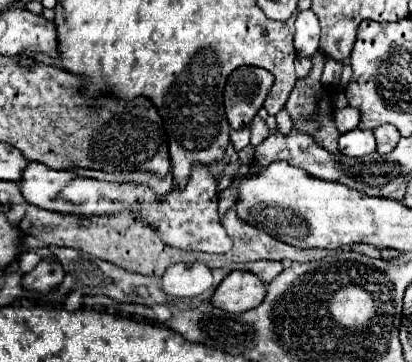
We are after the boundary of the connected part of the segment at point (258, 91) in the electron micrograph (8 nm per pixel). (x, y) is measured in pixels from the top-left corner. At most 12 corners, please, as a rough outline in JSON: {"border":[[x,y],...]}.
{"border":[[239,66],[223,92],[231,130],[251,124],[271,86],[263,68]]}

